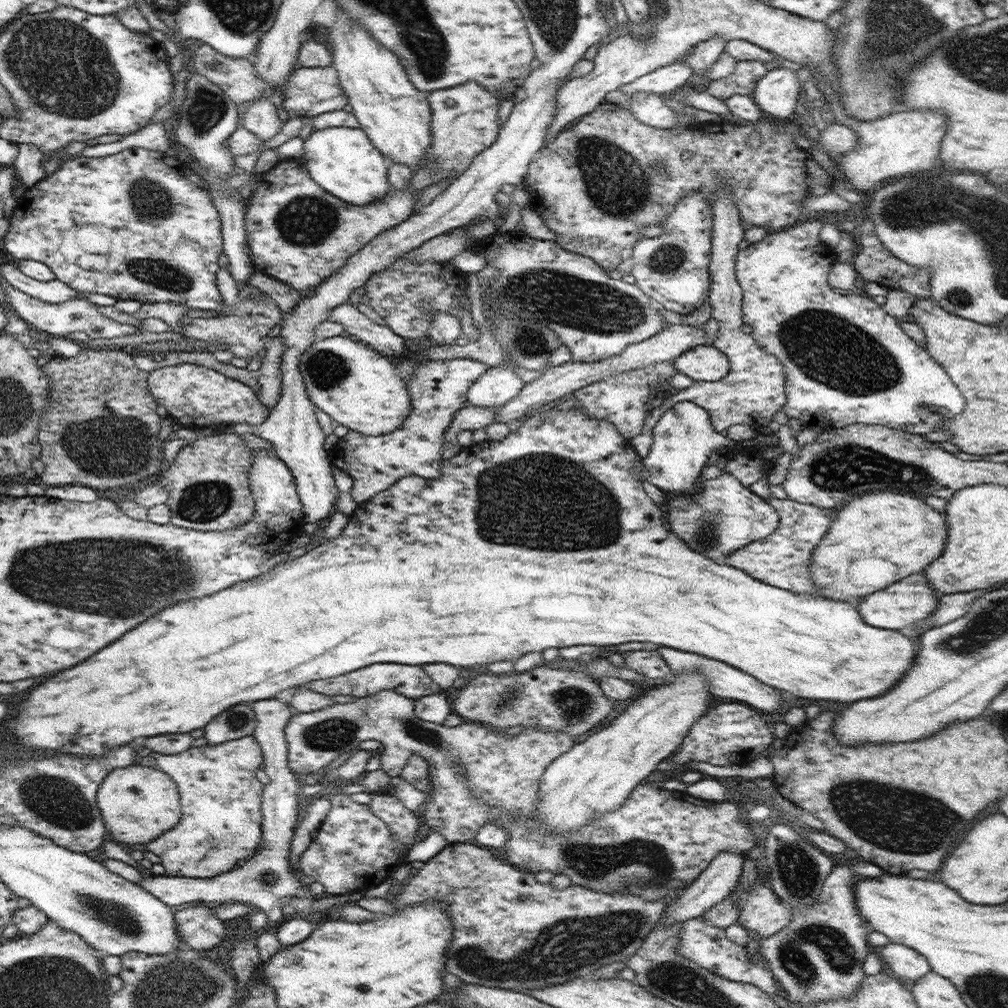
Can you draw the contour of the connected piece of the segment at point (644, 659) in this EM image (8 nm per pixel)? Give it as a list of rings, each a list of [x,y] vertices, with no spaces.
[[[649,646],[644,650],[634,650],[622,654],[626,667],[638,674],[644,674],[646,678],[658,680],[658,678],[672,678],[674,672],[666,663],[666,660],[659,654],[656,646]]]

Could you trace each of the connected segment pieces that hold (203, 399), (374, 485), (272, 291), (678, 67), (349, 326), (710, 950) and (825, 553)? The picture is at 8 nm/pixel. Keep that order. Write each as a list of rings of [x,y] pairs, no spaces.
[[[182,363],[152,370],[148,375],[147,385],[154,400],[166,408],[176,427],[184,426],[196,430],[218,423],[225,429],[229,424],[244,422],[256,426],[261,425],[270,415],[252,387],[196,363]]]
[[[466,356],[443,362],[421,358],[407,385],[412,410],[400,428],[378,436],[349,430],[344,437],[339,438],[328,451],[329,458],[336,467],[353,478],[351,496],[358,505],[370,500],[378,492],[391,488],[396,481],[406,476],[416,475],[426,480],[440,478],[443,462],[441,448],[446,429],[454,419],[454,413],[466,406],[470,385],[488,368],[484,362]]]
[[[258,270],[250,276],[249,284],[258,288],[262,293],[266,293],[283,313],[294,311],[294,307],[302,297],[286,282],[272,278]]]
[[[676,61],[626,84],[621,90],[628,95],[640,91],[648,94],[672,95],[677,89],[683,87],[693,74],[688,64]]]
[[[344,303],[332,308],[328,321],[340,323],[344,326],[345,335],[364,342],[382,353],[384,357],[393,354],[412,355],[401,336],[394,334],[394,331],[387,325],[382,326],[370,320],[366,314],[360,312],[357,306]]]
[[[698,917],[682,923],[682,927],[680,927],[680,954],[684,958],[696,962],[702,968],[726,978],[726,980],[754,984],[768,993],[771,998],[776,994],[778,984],[769,967],[755,964],[752,958],[749,958],[750,954],[748,954],[746,946],[738,946],[736,942],[728,938],[725,929],[710,926],[704,918]]]
[[[892,491],[868,493],[839,508],[836,520],[813,551],[810,576],[820,597],[836,601],[862,598],[883,590],[910,574],[922,572],[924,566],[928,566],[942,554],[946,540],[945,514],[926,503],[924,496],[916,492],[904,494],[904,491],[902,494]]]

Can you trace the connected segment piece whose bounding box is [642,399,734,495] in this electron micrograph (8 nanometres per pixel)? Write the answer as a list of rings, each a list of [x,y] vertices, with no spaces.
[[[684,399],[666,409],[653,428],[653,443],[649,453],[642,458],[642,476],[665,494],[694,494],[702,469],[708,465],[708,455],[718,448],[733,446],[733,441],[716,432],[710,414],[695,402]]]

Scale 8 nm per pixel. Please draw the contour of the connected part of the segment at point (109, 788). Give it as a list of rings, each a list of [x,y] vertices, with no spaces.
[[[128,766],[111,770],[97,790],[97,803],[110,836],[126,844],[146,844],[180,822],[180,796],[168,774],[156,768]]]

